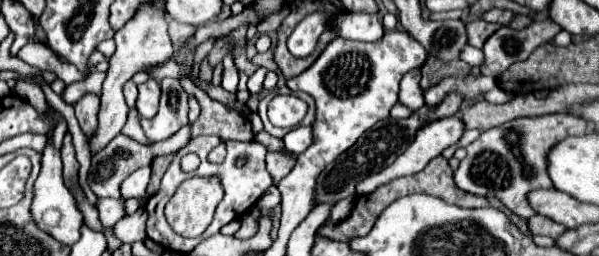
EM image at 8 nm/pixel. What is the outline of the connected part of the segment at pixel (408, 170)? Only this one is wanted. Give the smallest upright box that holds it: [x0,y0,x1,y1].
[356,114,464,194]

